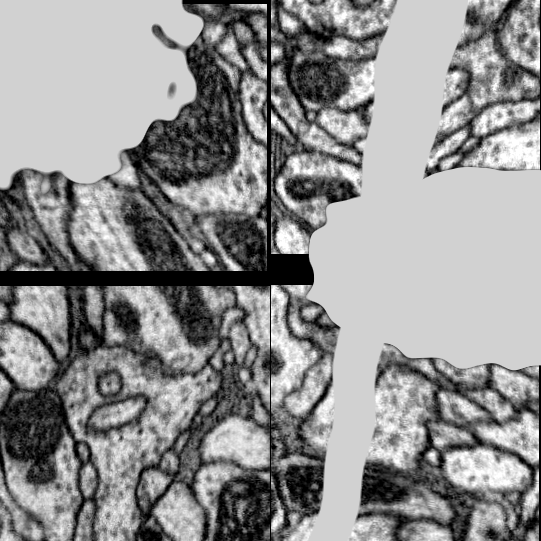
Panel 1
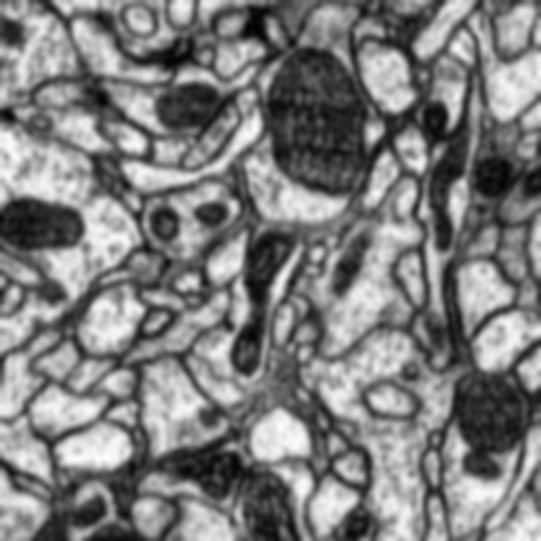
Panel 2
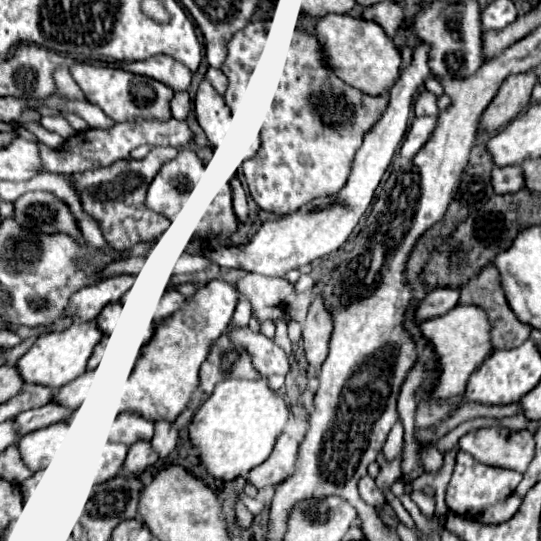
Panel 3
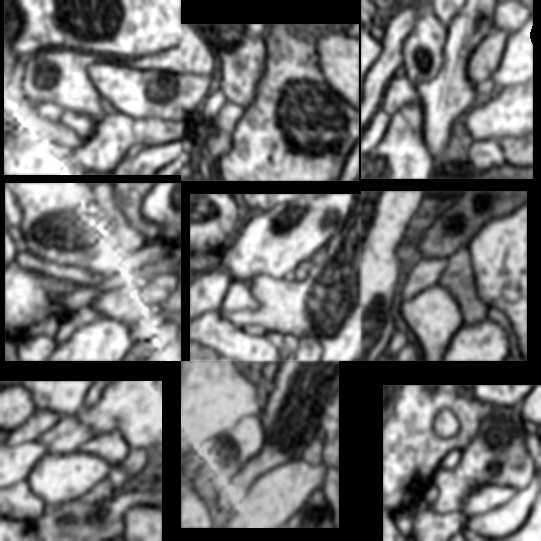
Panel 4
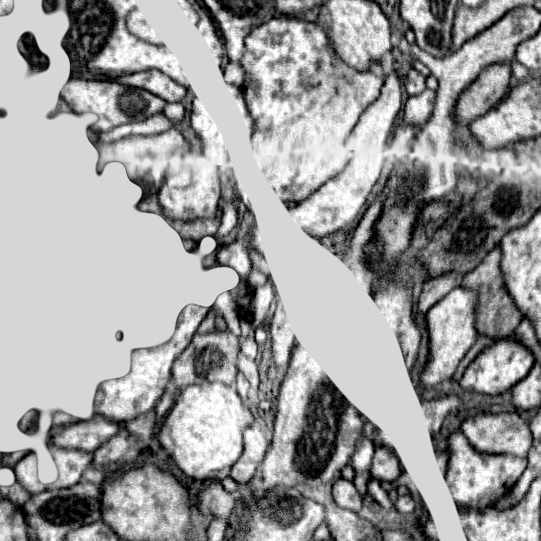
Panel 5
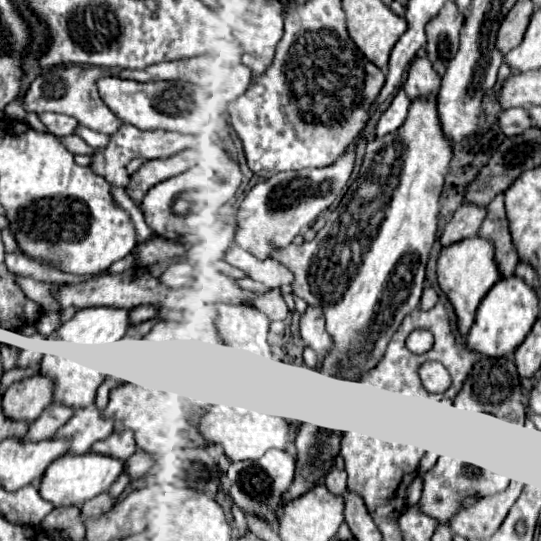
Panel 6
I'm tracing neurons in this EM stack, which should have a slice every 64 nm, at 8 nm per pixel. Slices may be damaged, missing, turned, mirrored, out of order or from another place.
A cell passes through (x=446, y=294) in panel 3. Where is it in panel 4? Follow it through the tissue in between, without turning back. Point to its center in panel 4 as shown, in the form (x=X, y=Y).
(x=425, y=275)

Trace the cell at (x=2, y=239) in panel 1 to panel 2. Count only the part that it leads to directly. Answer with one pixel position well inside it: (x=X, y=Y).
(x=514, y=264)

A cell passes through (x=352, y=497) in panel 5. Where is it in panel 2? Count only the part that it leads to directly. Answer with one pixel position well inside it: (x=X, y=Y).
(x=337, y=445)

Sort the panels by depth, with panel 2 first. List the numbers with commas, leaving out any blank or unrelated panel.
2, 1, 6, 4, 3, 5

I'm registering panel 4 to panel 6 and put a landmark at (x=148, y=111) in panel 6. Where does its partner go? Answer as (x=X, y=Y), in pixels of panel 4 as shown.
(x=144, y=100)

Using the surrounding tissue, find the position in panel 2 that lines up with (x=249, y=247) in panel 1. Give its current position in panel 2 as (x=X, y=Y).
(x=270, y=247)

